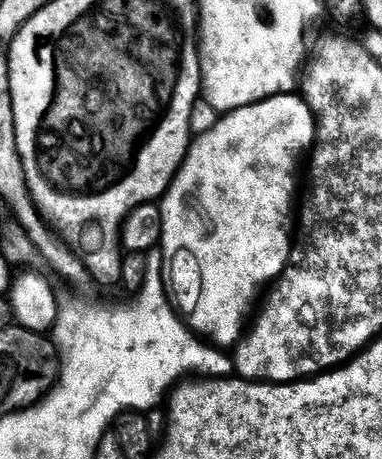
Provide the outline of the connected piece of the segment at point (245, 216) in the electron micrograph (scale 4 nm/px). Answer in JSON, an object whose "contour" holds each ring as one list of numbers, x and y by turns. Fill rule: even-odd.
{"contour":[[298,93,271,95,260,103,223,114,214,128,199,134,191,142,182,167,161,200,160,250,163,260,172,261,167,258,174,257,174,251,178,247,188,247,202,255,202,251,214,253,248,241,248,251,250,255,256,255,256,261,264,255,264,275,277,279,286,270,292,254,290,206,294,203,294,178,298,175,298,162,301,161,302,154,304,159,315,142,314,114]]}

